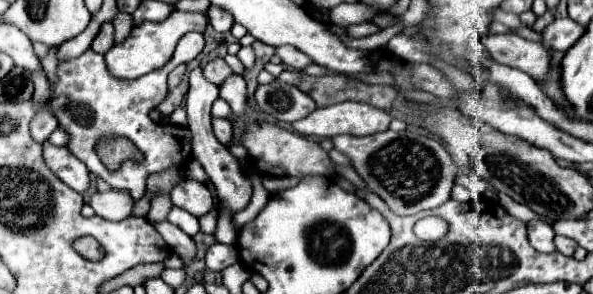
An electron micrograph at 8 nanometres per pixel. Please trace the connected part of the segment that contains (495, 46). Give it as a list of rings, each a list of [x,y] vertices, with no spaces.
[[[491,35],[491,39],[487,39],[487,49],[497,63],[527,73],[539,85],[547,81],[551,57],[541,43],[527,41],[519,35]]]

